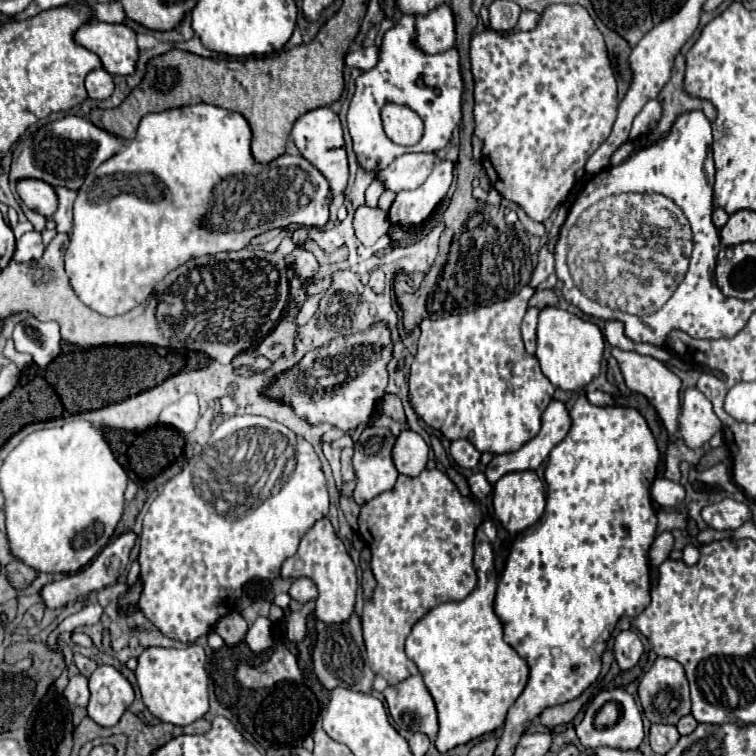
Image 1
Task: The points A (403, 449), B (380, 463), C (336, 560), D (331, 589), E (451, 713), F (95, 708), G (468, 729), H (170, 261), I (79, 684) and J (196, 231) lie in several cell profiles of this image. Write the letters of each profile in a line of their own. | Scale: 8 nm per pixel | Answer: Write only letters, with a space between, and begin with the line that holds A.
A
B
C D
E G
F
H J
I

